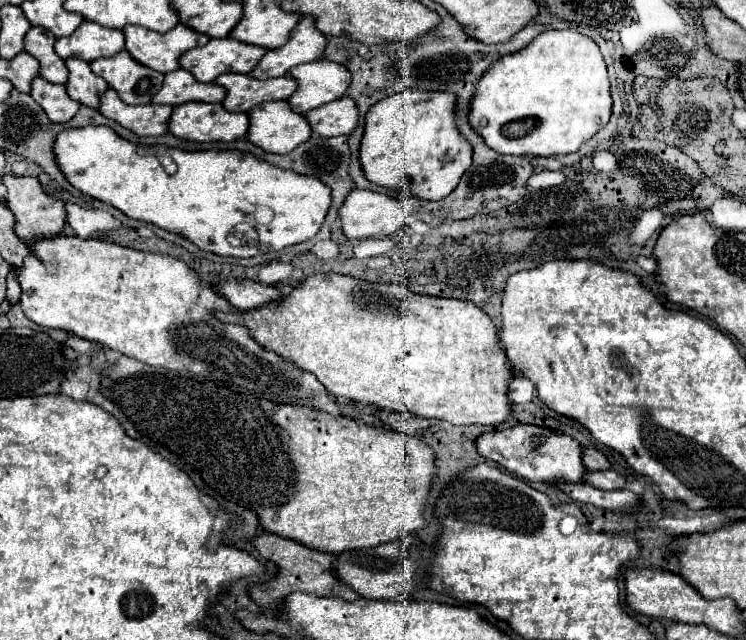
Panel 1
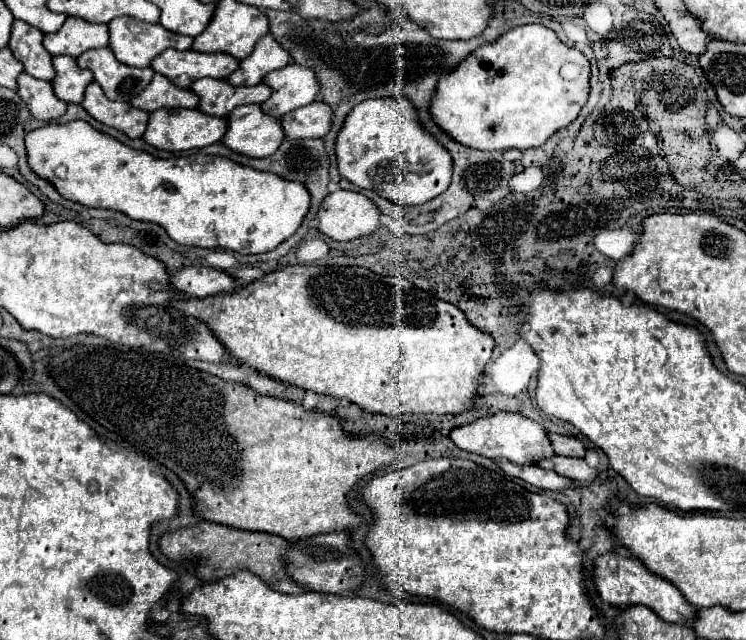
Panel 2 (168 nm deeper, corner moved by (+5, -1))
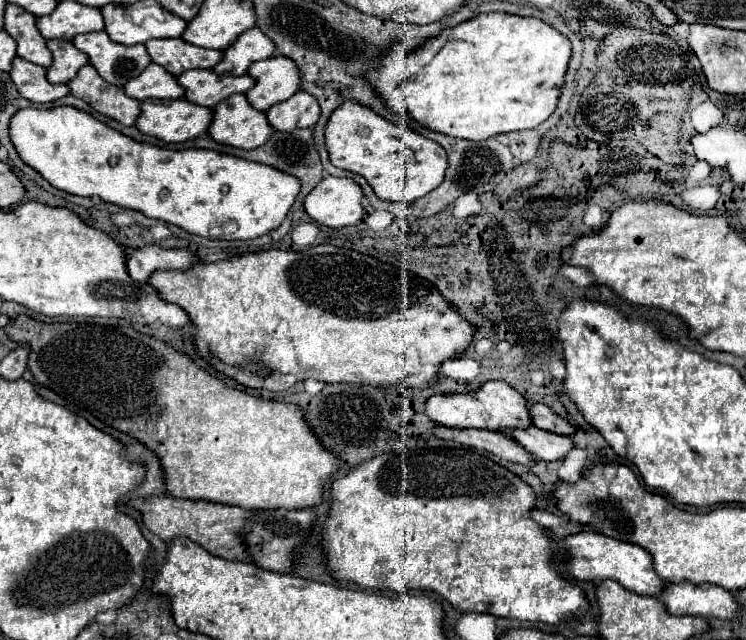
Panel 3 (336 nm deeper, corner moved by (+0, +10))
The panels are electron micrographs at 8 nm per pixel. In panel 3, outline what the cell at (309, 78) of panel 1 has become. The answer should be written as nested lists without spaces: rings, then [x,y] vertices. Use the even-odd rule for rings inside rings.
[[[273,56],[251,64],[249,76],[255,76],[257,84],[247,92],[247,100],[253,108],[263,112],[301,90],[299,68],[285,56]]]

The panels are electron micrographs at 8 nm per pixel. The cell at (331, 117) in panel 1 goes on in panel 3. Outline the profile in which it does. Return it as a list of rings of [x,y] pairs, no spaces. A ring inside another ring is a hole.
[[[301,90],[289,100],[271,106],[265,114],[277,132],[291,132],[297,128],[311,128],[319,120],[321,108],[315,96]]]

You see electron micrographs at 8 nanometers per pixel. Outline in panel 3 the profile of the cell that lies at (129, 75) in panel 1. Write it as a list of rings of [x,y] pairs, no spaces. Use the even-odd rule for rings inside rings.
[[[107,32],[75,36],[73,44],[77,50],[89,56],[91,64],[105,82],[119,88],[123,88],[131,78],[137,78],[151,64],[145,46],[117,44],[107,36]]]

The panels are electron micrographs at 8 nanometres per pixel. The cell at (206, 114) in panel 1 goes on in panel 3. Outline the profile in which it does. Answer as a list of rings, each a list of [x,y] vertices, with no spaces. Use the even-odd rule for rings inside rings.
[[[143,100],[141,116],[135,124],[143,134],[163,142],[185,142],[207,132],[211,126],[211,110],[199,104],[179,100]]]

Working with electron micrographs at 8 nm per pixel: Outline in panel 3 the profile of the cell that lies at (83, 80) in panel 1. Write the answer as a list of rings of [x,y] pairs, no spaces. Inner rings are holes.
[[[49,40],[47,46],[53,52],[53,64],[47,68],[47,80],[51,84],[67,84],[67,80],[73,80],[89,62],[89,58],[79,52],[71,40]]]

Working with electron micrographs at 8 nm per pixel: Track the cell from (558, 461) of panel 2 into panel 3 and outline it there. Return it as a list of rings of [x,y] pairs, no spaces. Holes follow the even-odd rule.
[[[527,428],[527,430],[507,430],[503,432],[511,438],[515,438],[517,442],[521,442],[525,446],[525,450],[529,450],[537,460],[561,460],[569,450],[575,448],[575,442],[571,436],[559,436],[541,428]]]

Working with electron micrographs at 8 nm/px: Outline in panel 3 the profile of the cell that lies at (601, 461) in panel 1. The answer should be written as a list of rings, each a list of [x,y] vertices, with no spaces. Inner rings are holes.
[[[535,404],[531,406],[531,414],[533,414],[533,426],[539,426],[543,430],[549,432],[557,432],[557,434],[567,434],[573,436],[575,434],[575,426],[571,426],[567,420],[563,420],[561,416],[557,416],[549,406],[545,404]]]

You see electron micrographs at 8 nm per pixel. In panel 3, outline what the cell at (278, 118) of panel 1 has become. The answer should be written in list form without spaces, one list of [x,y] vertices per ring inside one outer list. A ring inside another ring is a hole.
[[[235,94],[217,104],[209,134],[221,144],[243,150],[263,146],[273,136],[273,126],[267,122],[265,112],[255,110],[245,94]]]

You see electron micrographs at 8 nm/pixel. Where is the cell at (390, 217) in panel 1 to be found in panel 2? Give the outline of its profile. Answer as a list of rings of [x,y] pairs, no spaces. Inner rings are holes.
[[[338,189],[318,209],[318,231],[334,241],[352,241],[372,235],[380,225],[376,205],[362,193]]]

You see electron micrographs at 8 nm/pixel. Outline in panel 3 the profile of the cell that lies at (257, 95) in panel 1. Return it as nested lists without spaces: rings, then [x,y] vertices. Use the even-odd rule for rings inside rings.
[[[187,70],[177,76],[185,88],[185,98],[193,104],[215,108],[231,94],[245,94],[255,86],[255,78],[245,76],[219,76],[213,70]]]

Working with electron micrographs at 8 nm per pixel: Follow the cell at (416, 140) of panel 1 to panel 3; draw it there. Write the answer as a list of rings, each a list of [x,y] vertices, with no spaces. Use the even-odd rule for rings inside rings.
[[[347,100],[333,112],[325,130],[325,142],[331,152],[331,162],[337,168],[363,176],[381,200],[411,204],[435,190],[443,182],[449,166],[447,154],[437,142],[385,120],[357,100]]]

